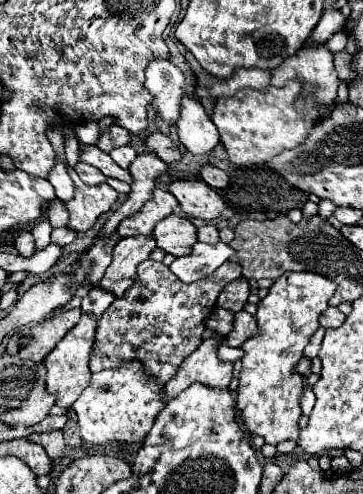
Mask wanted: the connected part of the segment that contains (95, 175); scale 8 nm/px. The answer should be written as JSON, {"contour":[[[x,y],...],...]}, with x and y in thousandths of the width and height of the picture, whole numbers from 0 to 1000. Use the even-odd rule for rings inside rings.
{"contour":[[[215,330],[204,342],[209,342],[215,358],[220,358],[237,374],[275,374],[275,370],[292,370],[292,354],[287,354],[275,342],[253,338],[253,334]]]}

